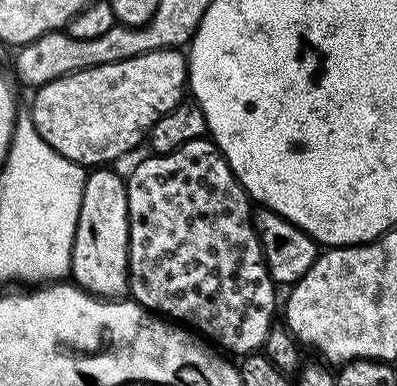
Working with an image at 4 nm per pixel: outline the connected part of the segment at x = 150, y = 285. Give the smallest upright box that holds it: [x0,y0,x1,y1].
[125,136,279,355]

